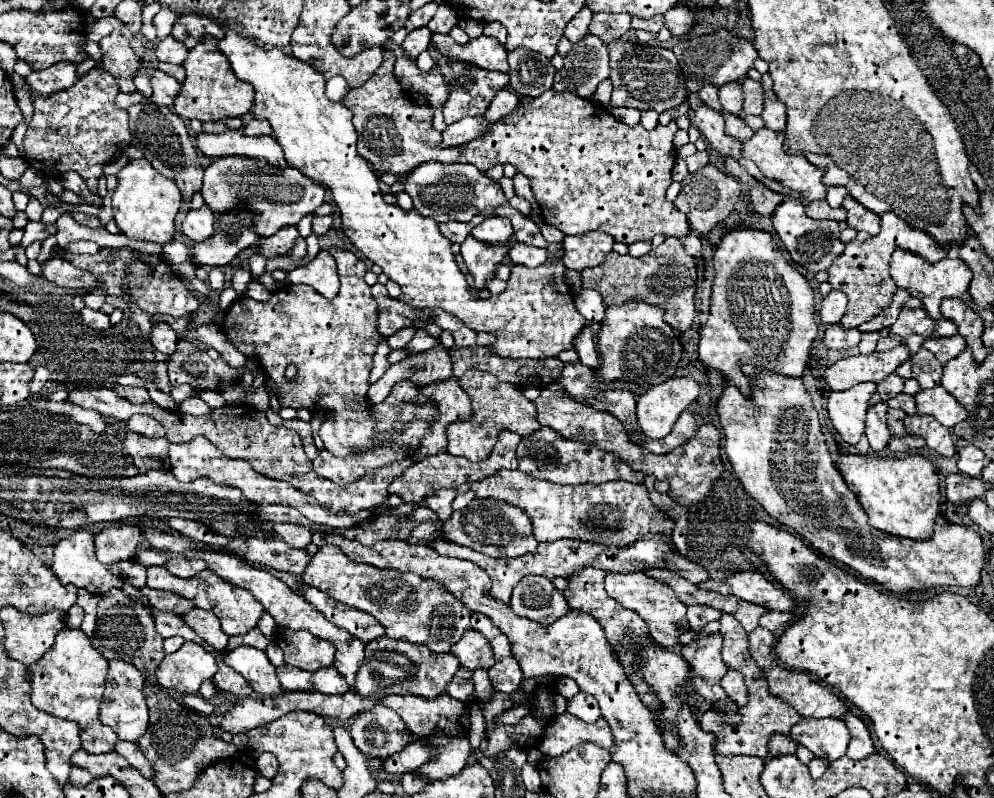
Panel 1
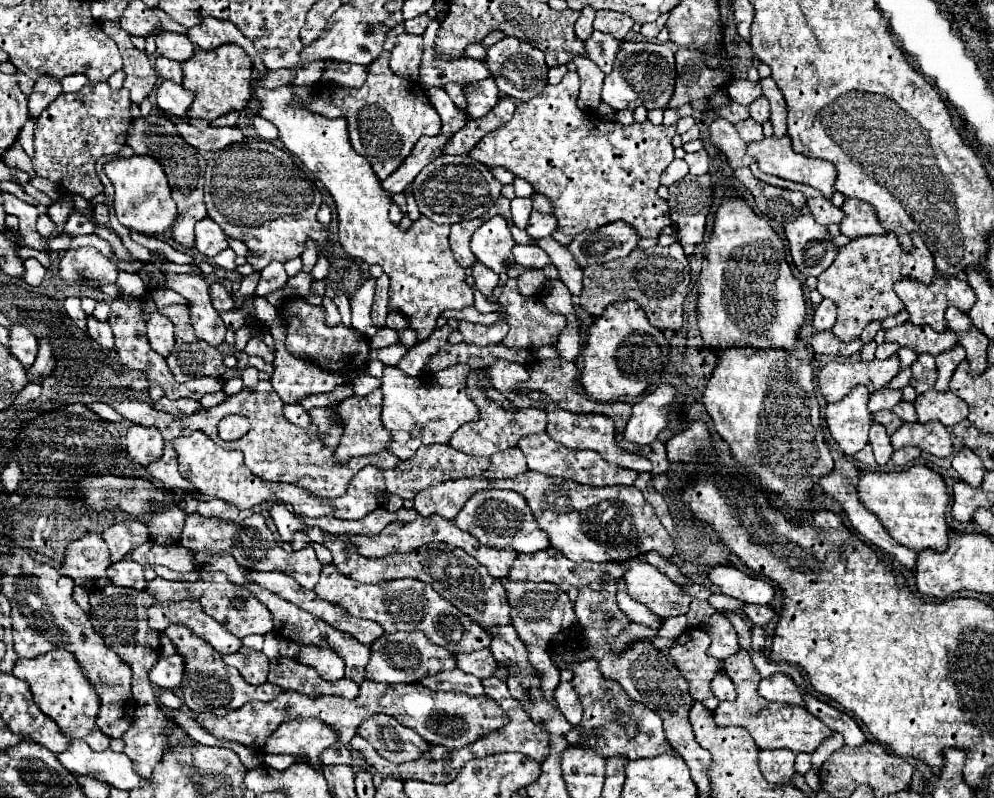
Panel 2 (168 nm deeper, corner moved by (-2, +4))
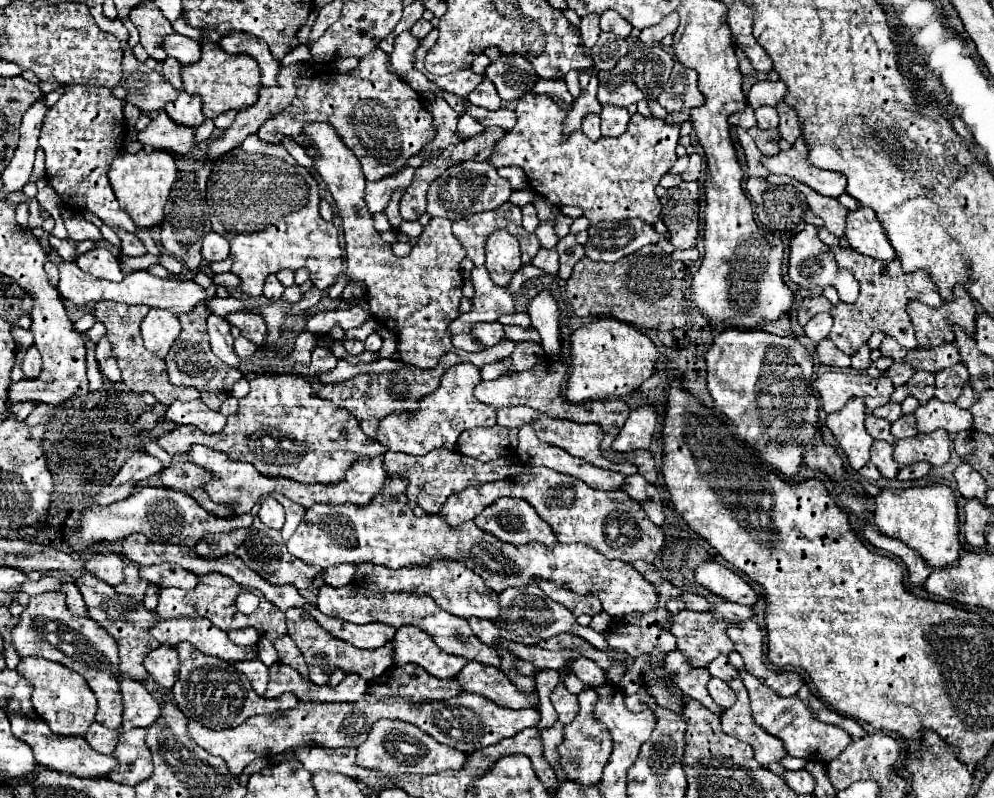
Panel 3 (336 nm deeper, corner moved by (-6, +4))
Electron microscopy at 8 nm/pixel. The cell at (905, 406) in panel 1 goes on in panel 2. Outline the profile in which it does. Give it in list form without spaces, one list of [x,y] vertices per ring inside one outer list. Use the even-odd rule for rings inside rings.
[[[900,401],[898,405],[894,405],[894,409],[892,409],[902,421],[908,421],[908,423],[912,423],[912,421],[916,421],[916,407],[914,407],[914,403],[912,401]]]

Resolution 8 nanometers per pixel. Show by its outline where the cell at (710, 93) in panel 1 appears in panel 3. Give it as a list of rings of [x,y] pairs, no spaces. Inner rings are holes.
[[[746,107],[742,113],[736,113],[730,117],[730,125],[734,127],[742,127],[742,129],[750,129],[756,125],[756,117],[754,117],[754,109]]]

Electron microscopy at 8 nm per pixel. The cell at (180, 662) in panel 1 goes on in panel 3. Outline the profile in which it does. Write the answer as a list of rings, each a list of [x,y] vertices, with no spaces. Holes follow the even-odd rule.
[[[160,645],[150,651],[144,659],[144,667],[148,675],[164,689],[172,689],[178,681],[178,653],[174,647]]]

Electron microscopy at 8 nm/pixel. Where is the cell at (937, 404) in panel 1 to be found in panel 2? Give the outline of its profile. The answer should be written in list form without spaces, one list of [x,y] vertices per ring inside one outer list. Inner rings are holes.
[[[930,389],[922,395],[918,395],[914,405],[916,405],[920,423],[928,423],[928,421],[936,419],[936,421],[944,423],[946,427],[952,427],[958,421],[968,417],[968,405],[950,391],[938,393],[938,391]]]

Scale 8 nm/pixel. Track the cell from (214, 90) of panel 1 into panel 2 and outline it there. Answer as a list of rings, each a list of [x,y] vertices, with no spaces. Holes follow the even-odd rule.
[[[234,43],[220,45],[212,51],[204,51],[204,49],[196,47],[194,55],[182,63],[182,71],[184,71],[182,85],[194,93],[194,101],[186,111],[188,117],[214,121],[220,115],[246,109],[248,101],[252,99],[250,57],[246,55],[246,51],[242,47],[238,47]]]

